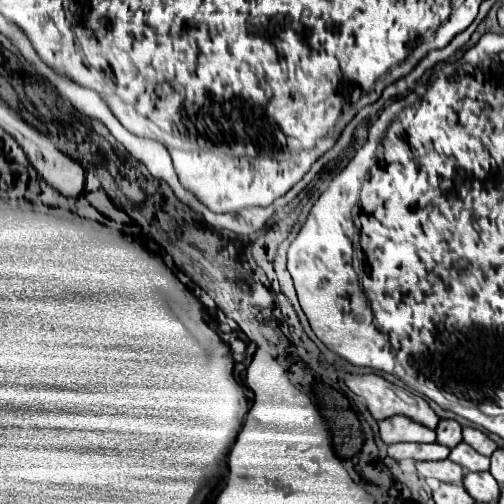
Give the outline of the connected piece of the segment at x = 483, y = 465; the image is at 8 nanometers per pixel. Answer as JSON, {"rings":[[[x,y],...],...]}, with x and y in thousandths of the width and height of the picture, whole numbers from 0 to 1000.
{"rings":[[[921,877],[905,881],[905,889],[893,893],[893,905],[889,909],[897,917],[921,925],[933,937],[956,937],[956,933],[968,933],[972,929],[972,909],[968,905],[952,905],[937,885],[929,885]]]}

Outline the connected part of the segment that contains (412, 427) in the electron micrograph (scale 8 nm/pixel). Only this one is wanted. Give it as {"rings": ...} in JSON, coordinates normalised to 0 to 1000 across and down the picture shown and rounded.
{"rings":[[[774,825],[770,833],[754,833],[750,845],[754,845],[754,865],[766,881],[865,873],[857,849],[841,849],[841,841],[821,841],[821,833],[810,833],[810,825]]]}

